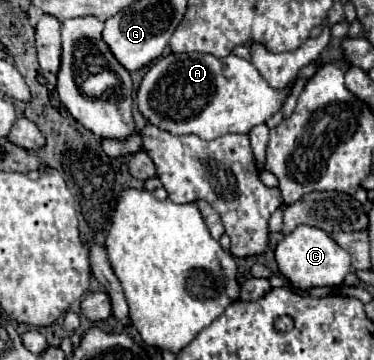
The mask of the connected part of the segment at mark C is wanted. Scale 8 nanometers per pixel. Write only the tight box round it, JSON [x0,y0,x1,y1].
[274,225,350,291]

